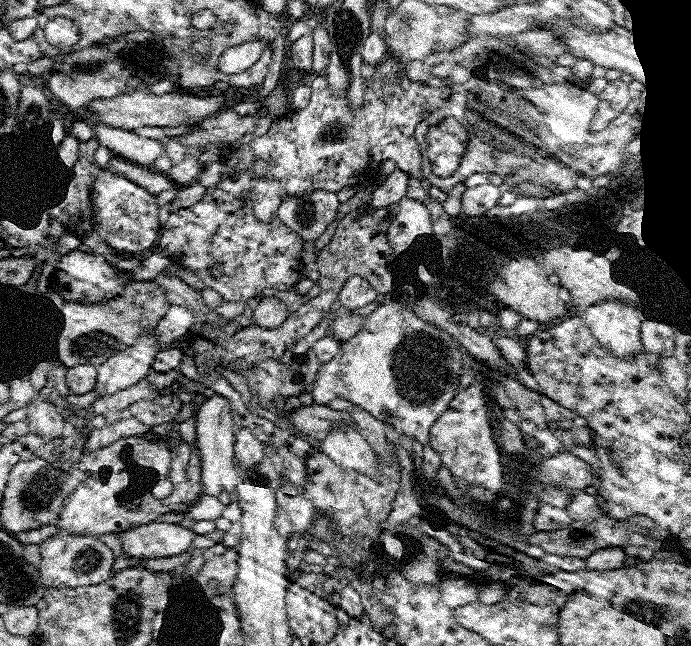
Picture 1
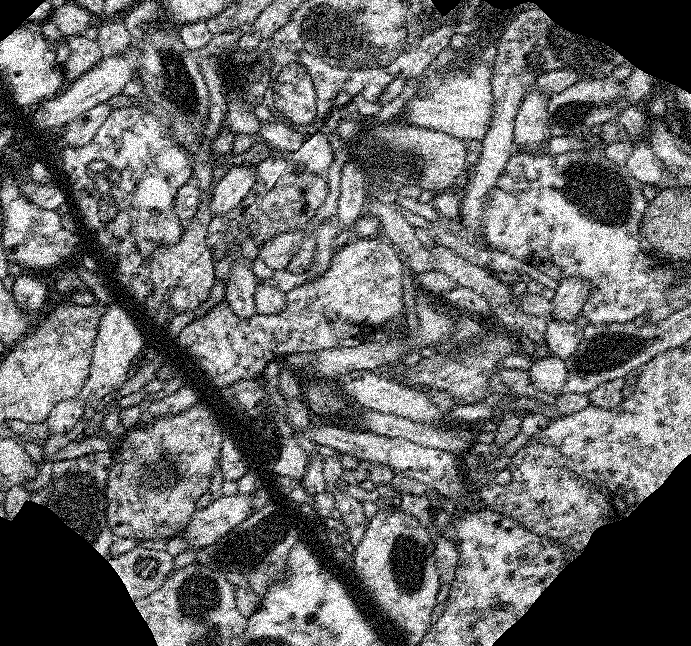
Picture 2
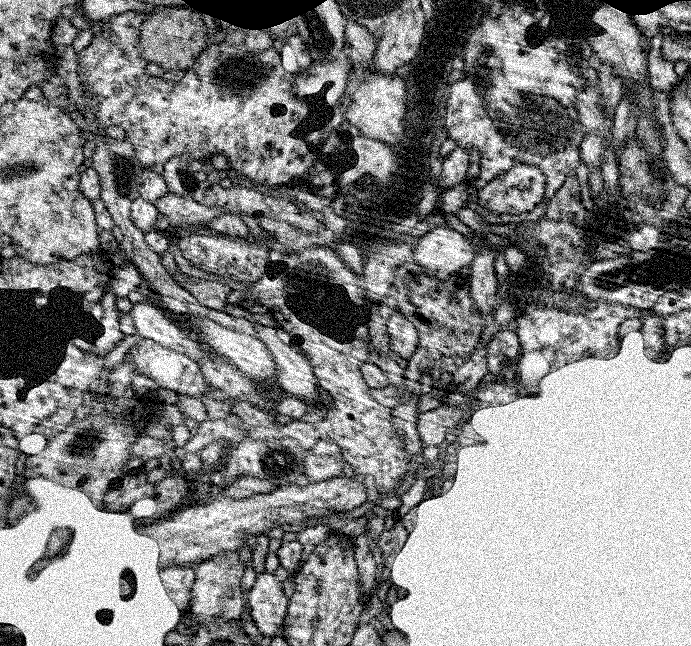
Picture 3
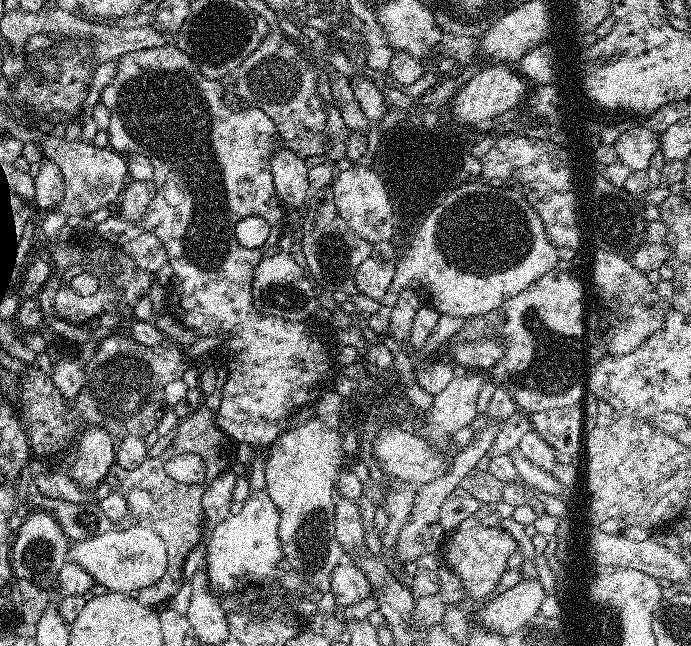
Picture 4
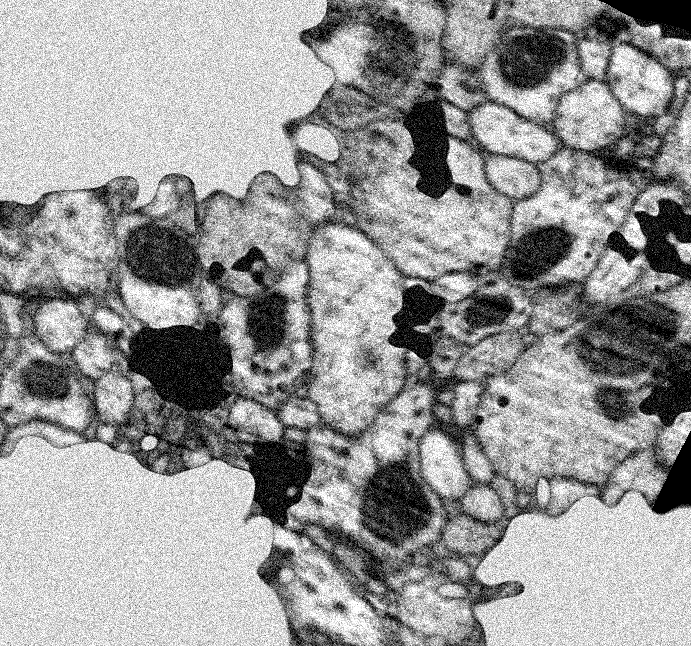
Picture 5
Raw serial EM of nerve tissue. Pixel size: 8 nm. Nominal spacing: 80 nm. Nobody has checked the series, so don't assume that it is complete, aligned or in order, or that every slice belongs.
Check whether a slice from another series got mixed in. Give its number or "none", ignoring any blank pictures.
5

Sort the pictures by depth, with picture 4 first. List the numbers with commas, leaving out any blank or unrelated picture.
4, 1, 3, 2

